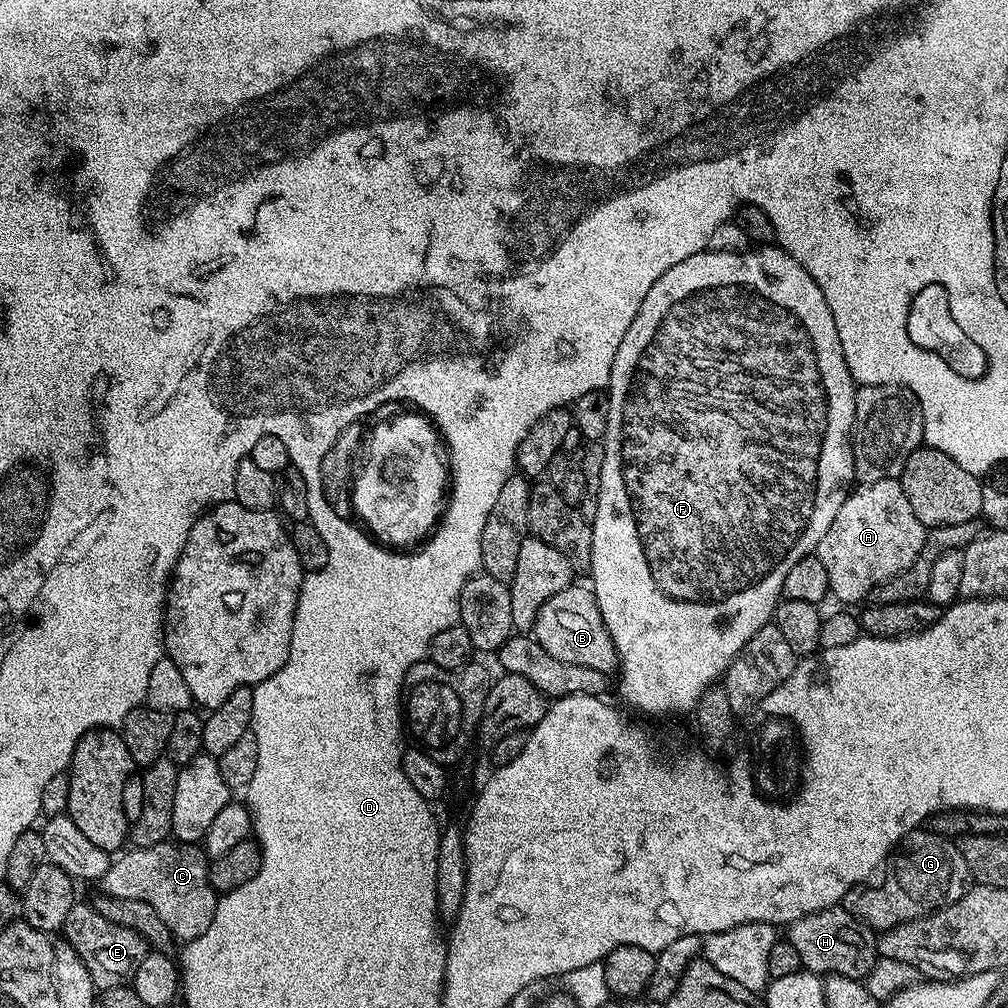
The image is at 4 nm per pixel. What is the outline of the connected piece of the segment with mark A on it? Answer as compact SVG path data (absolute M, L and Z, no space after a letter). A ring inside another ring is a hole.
M899 479L870 482L849 491L846 502L838 506L838 514L834 514L834 522L830 522L830 530L822 534L822 542L818 542L814 554L826 570L829 593L844 603L841 605L856 606L852 604L859 600L867 601L878 585L902 574L915 560L921 559L925 535L925 526L918 522L918 518L914 518L914 510L910 510L910 498L906 498Z

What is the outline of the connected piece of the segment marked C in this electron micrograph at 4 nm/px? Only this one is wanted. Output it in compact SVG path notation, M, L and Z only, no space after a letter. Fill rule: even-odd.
M165 842L149 848L124 850L109 863L102 881L103 895L113 900L137 900L154 906L154 914L166 922L177 941L198 938L216 913L218 894L208 881L205 853L183 842Z

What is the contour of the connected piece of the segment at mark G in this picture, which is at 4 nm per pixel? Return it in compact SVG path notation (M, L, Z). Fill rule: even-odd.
M917 830L910 833L905 840L901 840L892 855L888 857L887 868L888 873L884 876L884 884L878 885L877 888L868 888L872 886L851 888L842 901L842 906L851 916L858 918L873 930L893 928L899 924L929 916L939 908L958 902L958 898L965 896L970 887L970 873L966 866L966 858L960 852L959 843L955 839L952 841L952 838L947 835L931 830Z

